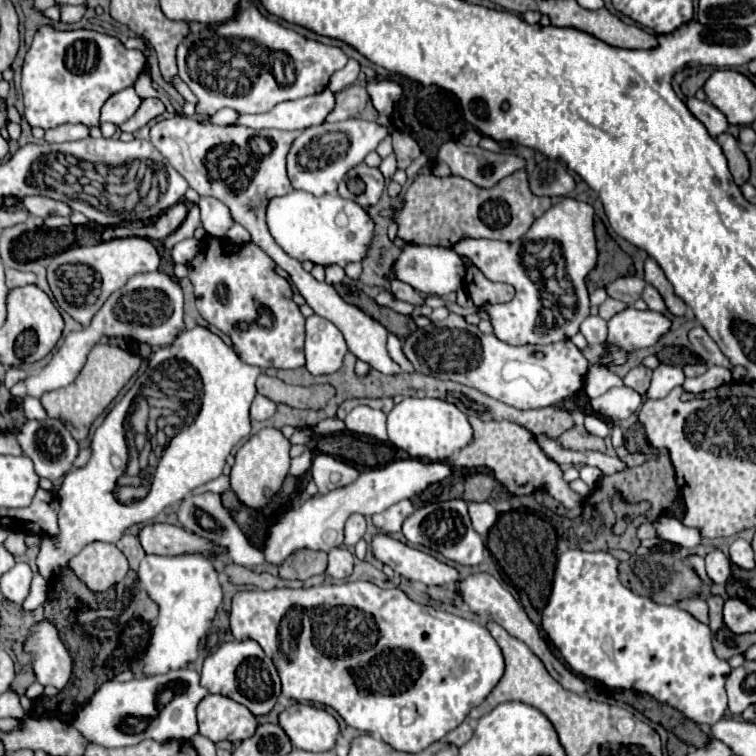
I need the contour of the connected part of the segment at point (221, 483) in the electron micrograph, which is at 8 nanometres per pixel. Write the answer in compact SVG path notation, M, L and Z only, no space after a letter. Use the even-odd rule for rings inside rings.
M220 476L220 478L216 478L216 480L210 480L208 484L204 484L204 486L196 488L194 492L196 492L196 494L202 494L202 492L216 492L216 494L220 494L220 492L228 490L228 486L230 486L230 482L228 482L228 476Z

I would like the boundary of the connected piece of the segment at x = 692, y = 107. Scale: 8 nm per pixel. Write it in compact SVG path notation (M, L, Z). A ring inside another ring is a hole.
M688 98L686 104L688 104L688 110L706 126L706 130L712 138L716 138L718 134L728 130L726 116L716 106L712 106L710 102L706 102L706 100L702 102L698 98Z

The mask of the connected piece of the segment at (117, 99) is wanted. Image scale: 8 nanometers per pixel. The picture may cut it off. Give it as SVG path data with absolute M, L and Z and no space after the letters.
M134 88L128 90L120 90L116 94L112 94L112 98L108 98L108 102L104 102L104 110L100 114L102 122L112 122L116 126L124 124L140 106L140 96L134 92Z

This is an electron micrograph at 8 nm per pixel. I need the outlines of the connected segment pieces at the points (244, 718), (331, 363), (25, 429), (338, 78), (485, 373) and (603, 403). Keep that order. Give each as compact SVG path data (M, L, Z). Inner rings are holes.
M208 694L198 704L198 726L200 734L210 738L214 744L222 740L242 742L256 732L258 718L232 698Z
M320 316L306 318L306 368L310 374L332 374L348 352L340 330Z
M46 418L42 422L26 420L24 426L20 426L20 430L14 436L18 444L22 446L24 456L28 456L34 462L34 470L40 478L60 480L72 468L78 456L78 442L70 436L68 428L60 420L54 420L54 418Z
M350 58L348 64L346 64L342 70L336 70L336 72L332 74L328 88L330 88L332 92L340 92L342 88L346 88L346 86L350 86L350 84L356 82L358 72L360 72L360 64L358 64L358 60Z
M450 314L446 320L436 322L426 330L418 328L402 340L402 350L416 372L460 382L520 410L554 406L556 402L570 398L582 388L582 378L588 370L588 360L570 340L548 346L510 346L500 342L494 334L482 334L478 326L468 324L458 314ZM534 352L542 352L544 356L536 358ZM514 362L522 364L522 378L516 378L516 366L512 366L512 378L504 380L504 366Z
M628 386L612 388L606 394L590 400L596 414L606 416L606 418L610 418L614 422L636 414L636 410L640 410L642 402L644 402L642 396L636 390L628 388Z

